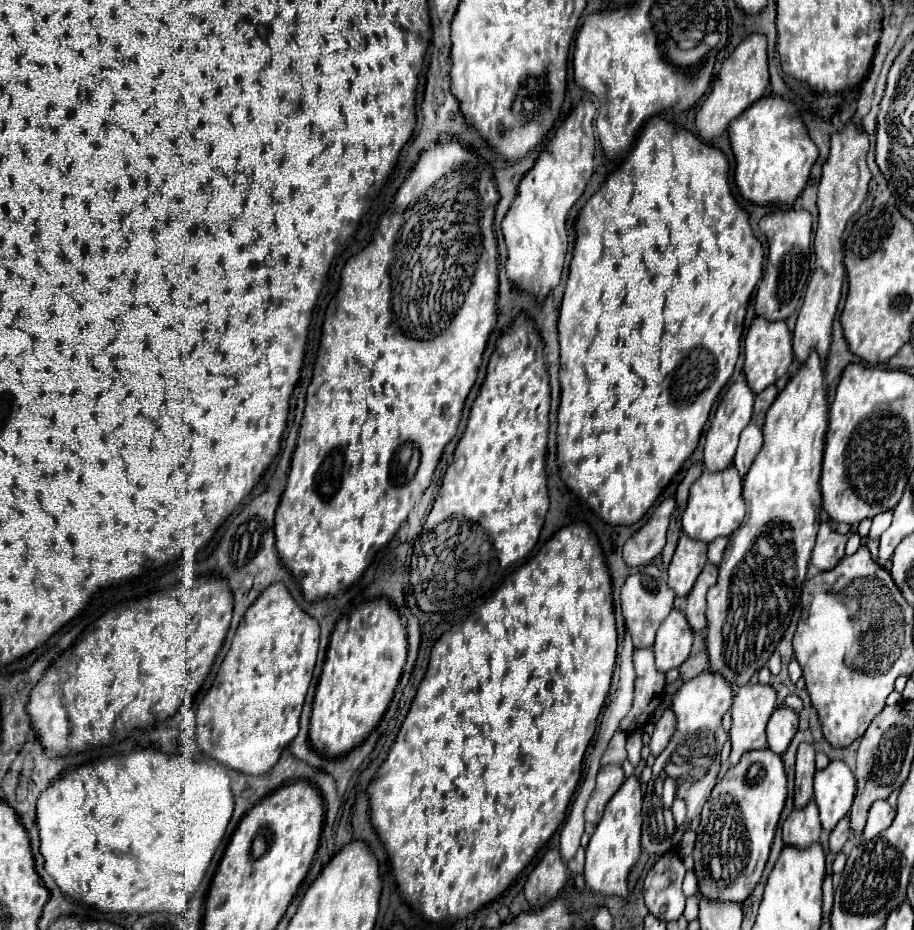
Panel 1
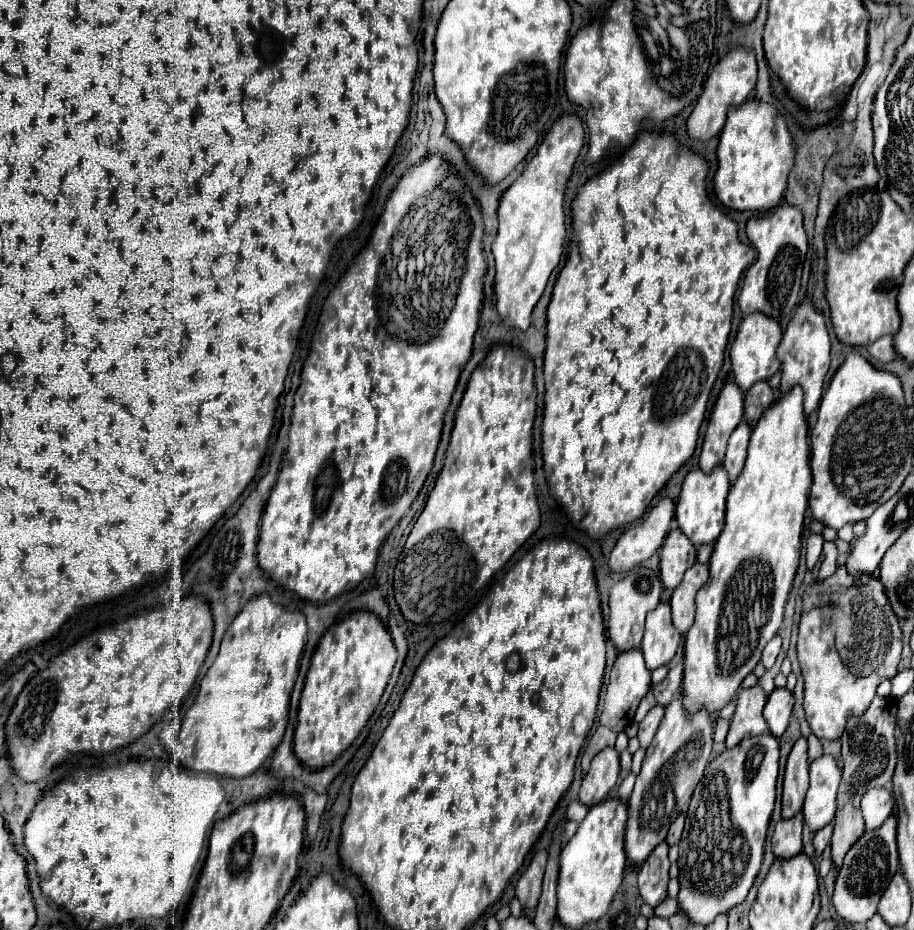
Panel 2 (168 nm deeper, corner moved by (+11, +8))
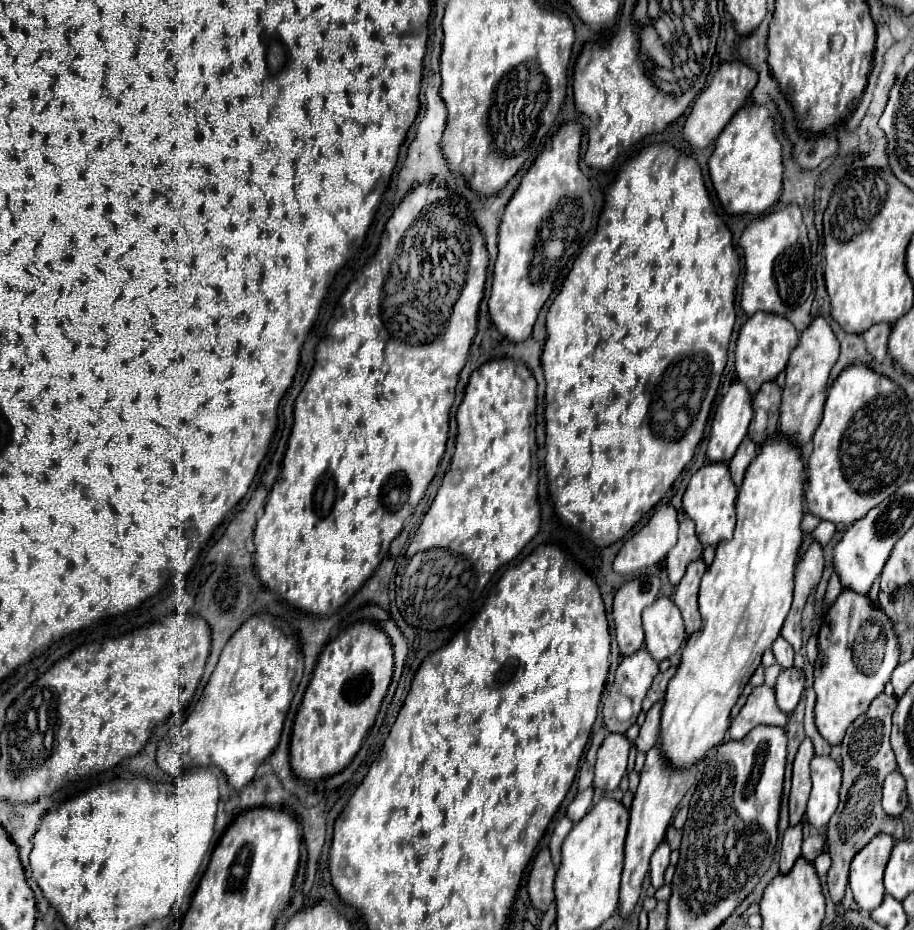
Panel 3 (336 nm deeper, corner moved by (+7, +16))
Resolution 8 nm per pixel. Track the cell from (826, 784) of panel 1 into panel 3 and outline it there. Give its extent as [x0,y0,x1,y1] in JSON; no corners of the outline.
[805,756,841,828]

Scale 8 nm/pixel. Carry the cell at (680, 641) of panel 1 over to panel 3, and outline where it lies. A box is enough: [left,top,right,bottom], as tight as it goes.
[643,596,687,662]

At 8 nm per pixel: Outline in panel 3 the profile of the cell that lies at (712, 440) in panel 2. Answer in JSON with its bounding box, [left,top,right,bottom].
[707,382,751,464]

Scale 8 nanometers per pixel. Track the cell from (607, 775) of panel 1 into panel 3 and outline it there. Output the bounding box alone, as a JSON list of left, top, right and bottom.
[593,734,631,790]

